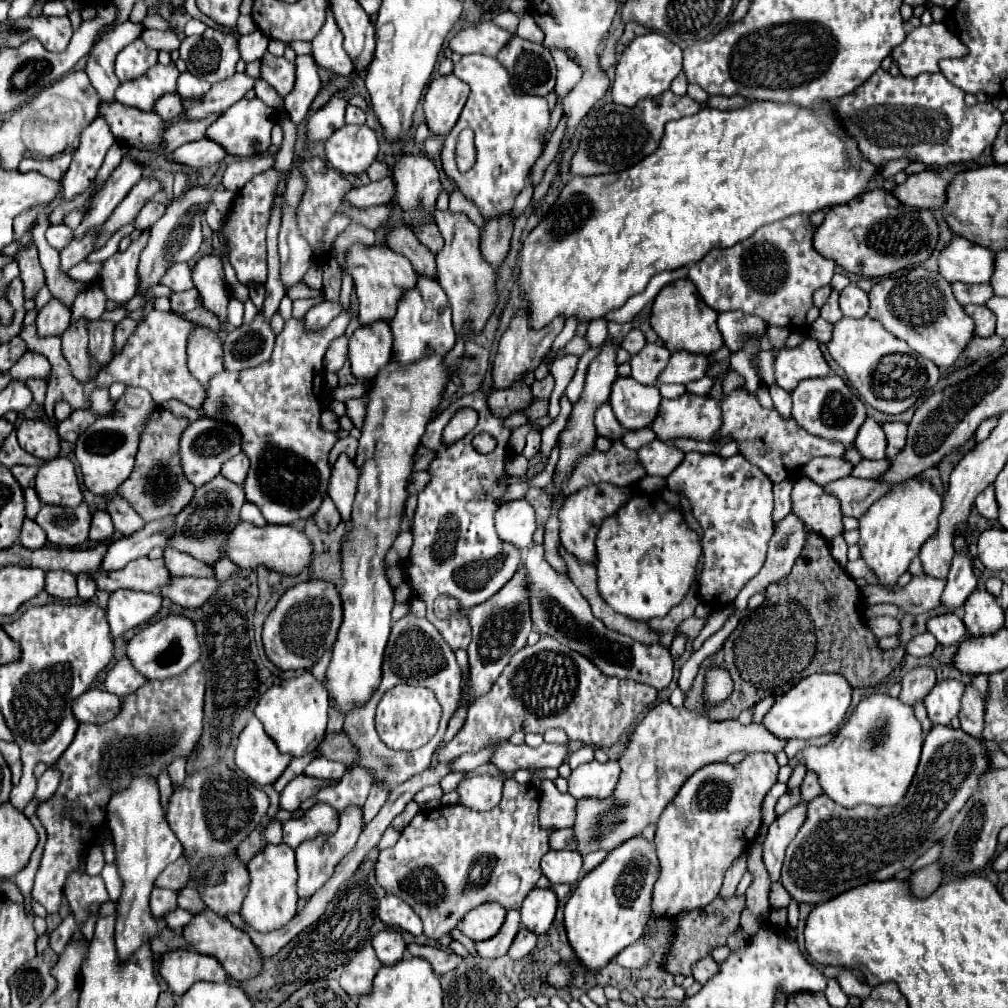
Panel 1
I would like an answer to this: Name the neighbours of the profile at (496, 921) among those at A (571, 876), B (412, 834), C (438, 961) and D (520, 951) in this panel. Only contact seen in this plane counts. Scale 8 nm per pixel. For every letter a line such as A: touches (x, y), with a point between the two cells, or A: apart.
A: apart
B: touches (482, 904)
C: apart
D: apart

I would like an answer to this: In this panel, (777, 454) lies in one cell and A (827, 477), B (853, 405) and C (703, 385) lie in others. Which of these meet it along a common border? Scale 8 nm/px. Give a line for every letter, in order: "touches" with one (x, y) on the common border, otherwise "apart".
A: touches (820, 456)
B: touches (815, 435)
C: touches (712, 386)

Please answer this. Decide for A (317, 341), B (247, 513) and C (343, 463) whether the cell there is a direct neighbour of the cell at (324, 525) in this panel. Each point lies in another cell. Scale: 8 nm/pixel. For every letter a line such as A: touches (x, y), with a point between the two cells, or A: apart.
A: touches (319, 506)
B: apart
C: touches (336, 507)

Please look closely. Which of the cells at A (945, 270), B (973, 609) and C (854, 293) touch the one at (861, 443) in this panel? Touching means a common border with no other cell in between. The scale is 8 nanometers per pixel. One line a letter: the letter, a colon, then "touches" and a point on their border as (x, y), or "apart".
A: apart
B: apart
C: apart

